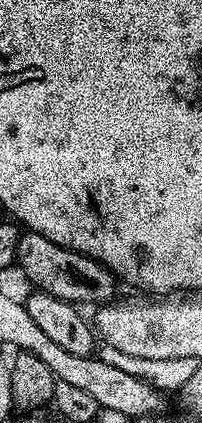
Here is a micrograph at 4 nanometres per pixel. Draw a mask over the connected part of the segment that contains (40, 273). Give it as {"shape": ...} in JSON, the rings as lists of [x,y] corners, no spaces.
{"shape":[[[28,233],[23,236],[20,244],[18,267],[19,270],[22,269],[28,274],[33,288],[50,293],[68,303],[108,305],[117,298],[118,276],[105,263],[99,263],[97,259],[92,259],[88,255],[58,245],[54,241],[50,241],[50,237],[45,235]]]}

